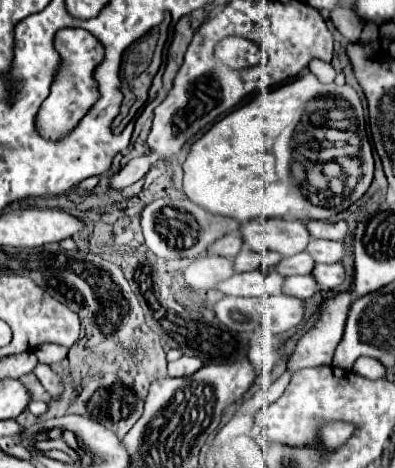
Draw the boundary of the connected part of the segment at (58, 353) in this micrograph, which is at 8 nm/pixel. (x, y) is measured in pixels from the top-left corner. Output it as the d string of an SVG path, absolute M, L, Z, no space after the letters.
M44 343L44 345L40 345L34 353L36 353L36 357L38 357L40 363L52 365L52 363L60 363L62 359L66 359L68 349L66 349L66 347L60 347L60 345L56 345L56 343Z

